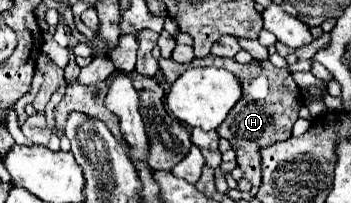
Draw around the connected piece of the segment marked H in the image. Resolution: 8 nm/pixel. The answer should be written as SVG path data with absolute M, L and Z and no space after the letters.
M206 55L202 59L194 59L190 67L224 67L232 71L236 77L240 77L242 83L242 99L236 103L236 107L228 113L228 119L216 129L220 137L228 139L232 149L236 151L236 163L238 169L244 173L244 177L254 185L260 187L260 149L276 143L286 141L292 135L292 125L298 119L298 109L304 103L298 85L292 79L292 73L288 69L278 69L270 61L250 61L250 63L238 63L236 59L224 59L216 55Z

